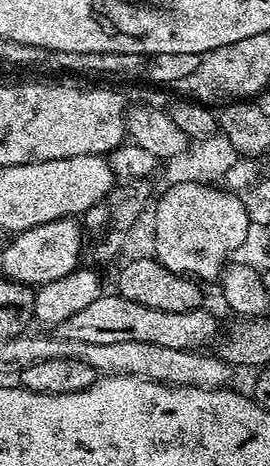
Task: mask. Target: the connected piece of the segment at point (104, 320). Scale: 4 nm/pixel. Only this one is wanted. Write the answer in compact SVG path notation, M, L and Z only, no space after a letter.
M118 292L105 293L103 298L86 304L82 312L74 312L54 327L57 338L78 340L79 343L115 344L122 341L142 341L162 347L199 351L216 334L216 318L208 308L190 312L162 312L158 308L146 308L146 304L134 304Z

